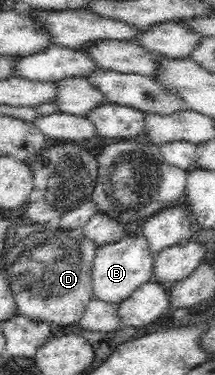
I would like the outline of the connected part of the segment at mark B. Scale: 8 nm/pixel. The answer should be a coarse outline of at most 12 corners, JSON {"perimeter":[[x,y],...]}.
{"perimeter":[[143,235],[97,248],[93,298],[116,306],[149,281]]}

